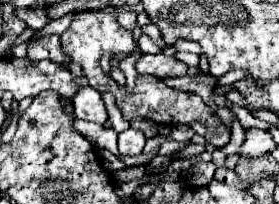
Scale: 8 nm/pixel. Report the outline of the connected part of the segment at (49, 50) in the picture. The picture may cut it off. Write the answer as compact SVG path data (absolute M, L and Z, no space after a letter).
M48 35L48 37L36 37L28 41L28 59L30 61L40 61L40 59L50 59L54 63L68 63L70 59L62 53L60 47L60 37L58 35Z

